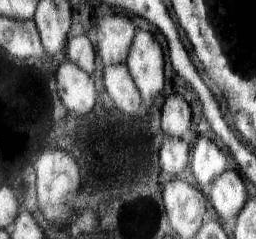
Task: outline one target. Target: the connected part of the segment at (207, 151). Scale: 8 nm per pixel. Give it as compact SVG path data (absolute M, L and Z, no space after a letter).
M200 135L191 151L189 167L199 185L199 190L208 198L210 187L216 177L229 166L226 151L213 136Z

